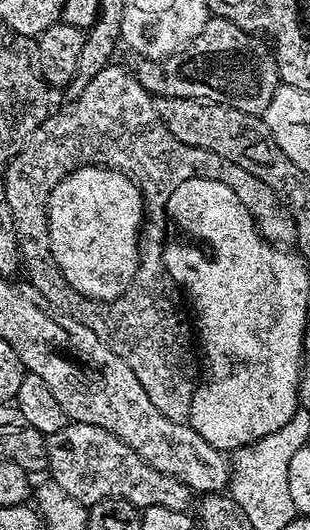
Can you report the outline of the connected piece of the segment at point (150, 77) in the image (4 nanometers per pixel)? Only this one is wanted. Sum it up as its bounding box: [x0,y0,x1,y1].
[137,16,281,115]

